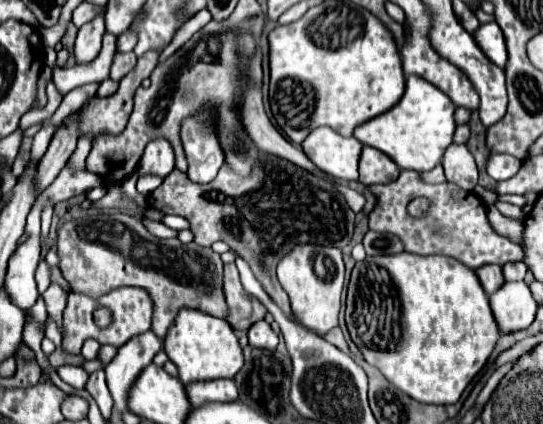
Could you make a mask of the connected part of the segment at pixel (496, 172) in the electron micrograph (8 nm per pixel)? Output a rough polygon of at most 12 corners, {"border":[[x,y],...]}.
{"border":[[493,153],[487,173],[495,181],[513,177],[521,161],[513,155]]}

